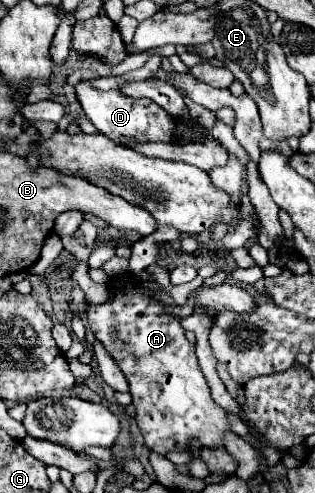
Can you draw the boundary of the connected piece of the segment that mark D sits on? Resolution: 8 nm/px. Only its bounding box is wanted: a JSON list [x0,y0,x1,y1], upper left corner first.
[76,81,184,143]

